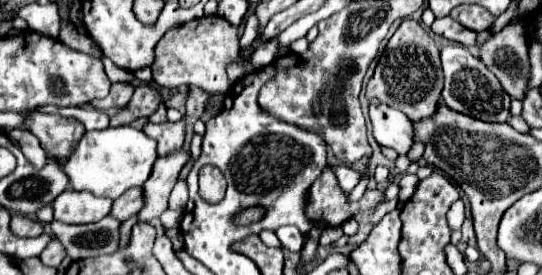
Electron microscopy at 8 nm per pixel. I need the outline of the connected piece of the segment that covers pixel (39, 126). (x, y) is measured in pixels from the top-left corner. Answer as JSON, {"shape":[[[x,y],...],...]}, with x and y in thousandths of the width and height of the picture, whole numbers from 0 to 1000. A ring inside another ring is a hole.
{"shape":[[[52,407],[52,436],[41,465],[55,473],[77,516],[77,538],[89,560],[100,560],[100,575],[107,575],[114,596],[122,589],[133,531],[140,531],[159,480],[137,429],[74,407]]]}

